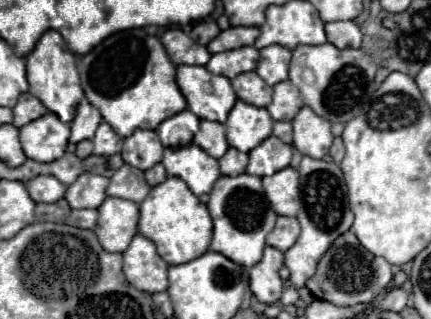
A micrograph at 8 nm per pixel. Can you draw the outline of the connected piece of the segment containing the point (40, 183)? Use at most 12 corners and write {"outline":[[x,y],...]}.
{"outline":[[50,174],[26,182],[34,202],[58,202],[66,186]]}

